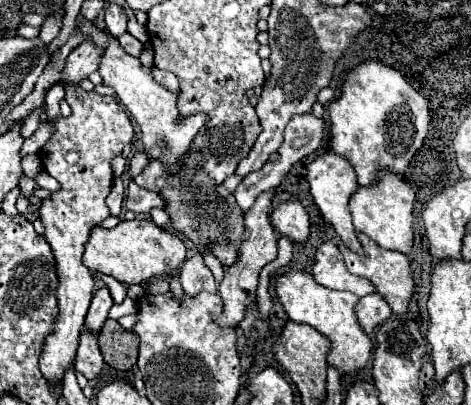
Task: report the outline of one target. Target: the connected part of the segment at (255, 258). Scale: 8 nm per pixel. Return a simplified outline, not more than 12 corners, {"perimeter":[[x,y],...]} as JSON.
{"perimeter":[[274,191],[244,215],[238,261],[224,269],[216,317],[236,329],[256,299],[262,267],[278,255],[268,219]]}

